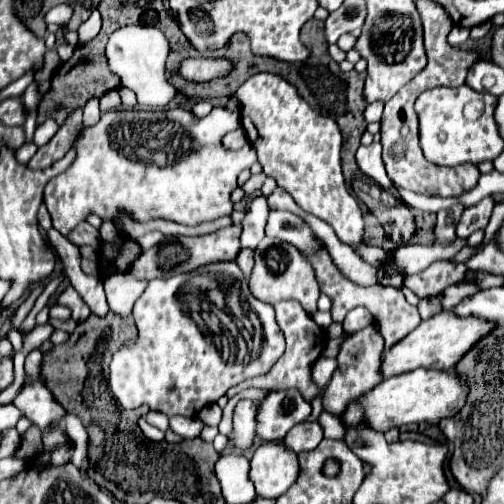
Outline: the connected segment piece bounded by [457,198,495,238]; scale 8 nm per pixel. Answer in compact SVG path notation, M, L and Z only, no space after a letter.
M483 198L479 204L465 208L463 214L461 214L461 220L457 224L457 236L467 238L471 232L483 230L487 226L487 222L489 222L493 206L495 206L493 198Z

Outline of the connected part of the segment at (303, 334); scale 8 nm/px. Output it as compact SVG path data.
M283 300L275 304L275 314L277 314L277 324L287 340L287 350L283 352L283 356L279 358L279 362L275 362L275 366L261 376L255 376L251 380L245 380L237 386L233 386L231 390L227 390L227 398L237 396L241 390L245 388L269 388L269 390L283 390L283 388L297 388L305 400L311 400L319 388L311 382L311 366L313 362L319 358L323 344L325 344L325 334L323 330L313 322L313 318L299 306L299 302L295 300Z

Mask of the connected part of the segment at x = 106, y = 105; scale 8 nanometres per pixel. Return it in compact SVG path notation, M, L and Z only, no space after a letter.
M111 90L111 92L103 94L103 98L101 98L101 112L119 110L119 108L121 108L121 98L119 98L117 90Z

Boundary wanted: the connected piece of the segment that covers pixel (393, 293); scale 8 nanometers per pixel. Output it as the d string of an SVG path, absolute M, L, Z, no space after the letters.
M323 250L323 254L319 254L319 258L307 258L315 270L319 288L323 294L327 294L333 302L331 306L331 316L335 322L343 322L343 318L347 316L347 312L355 306L365 306L371 314L373 314L373 322L379 326L383 338L385 338L385 346L393 346L395 342L399 342L403 336L407 336L413 328L419 326L421 318L415 306L411 306L405 298L403 292L397 288L389 288L389 286L359 286L355 282L351 282L349 278L345 278L345 274L339 272L339 268L335 266L333 258L329 256L327 250Z

